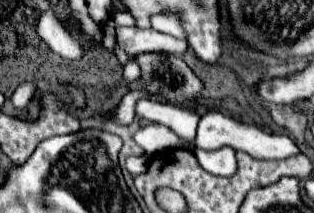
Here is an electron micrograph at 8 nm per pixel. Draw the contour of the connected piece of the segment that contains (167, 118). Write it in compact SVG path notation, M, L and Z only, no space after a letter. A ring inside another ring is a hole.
M143 98L143 100L137 100L135 114L139 118L155 118L155 122L165 124L167 128L177 132L177 136L181 136L187 142L189 150L193 150L193 140L195 140L197 122L199 122L199 114L195 110Z

